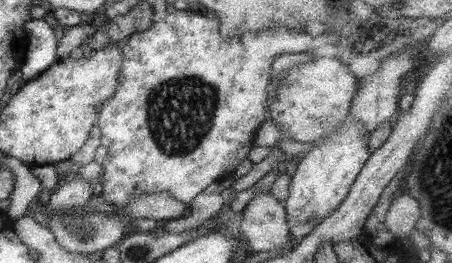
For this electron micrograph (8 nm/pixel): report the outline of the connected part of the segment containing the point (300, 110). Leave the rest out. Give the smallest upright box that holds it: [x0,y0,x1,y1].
[266,56,359,144]

